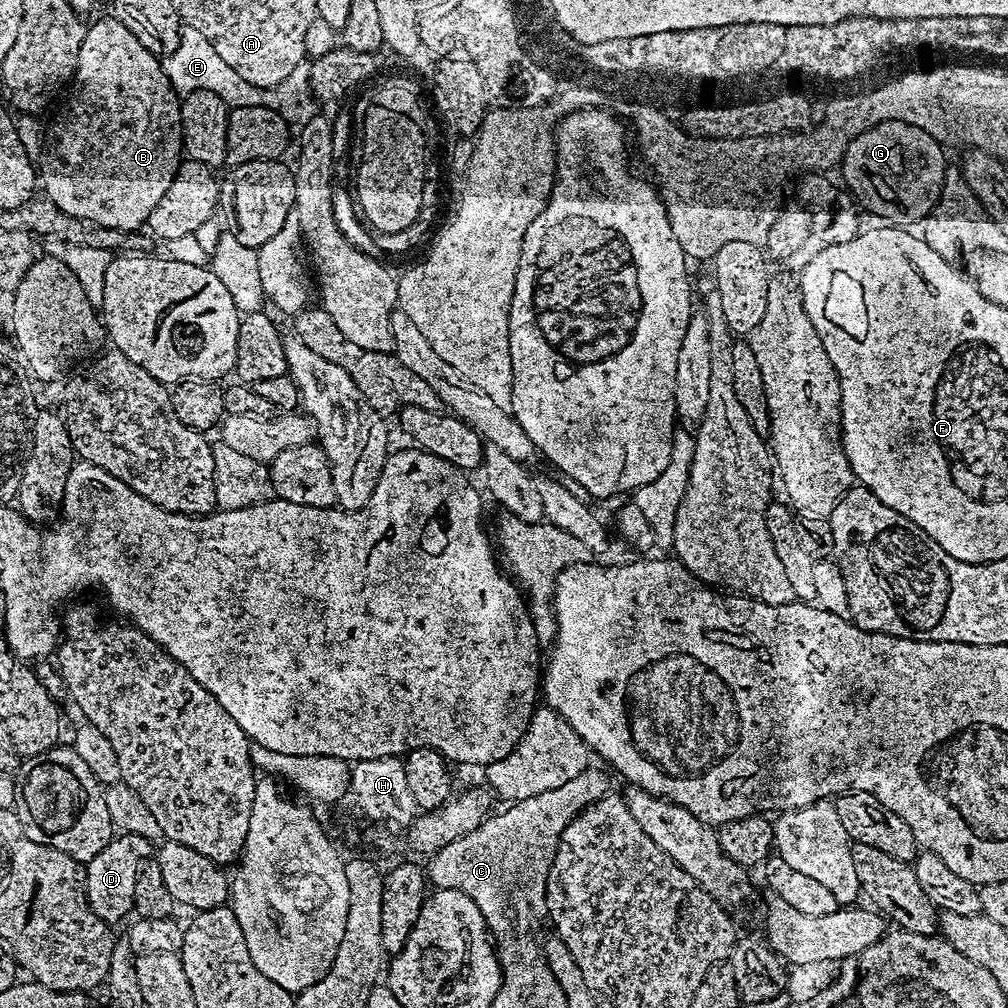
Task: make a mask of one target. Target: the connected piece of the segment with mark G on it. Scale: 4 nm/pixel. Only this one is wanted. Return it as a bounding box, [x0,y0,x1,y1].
[843,120,946,222]

